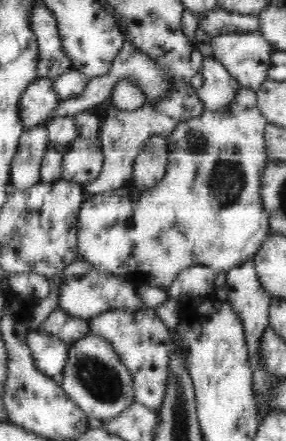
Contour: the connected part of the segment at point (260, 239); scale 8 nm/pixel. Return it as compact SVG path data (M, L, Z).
M240 87L233 97L233 101L223 110L211 112L205 110L204 115L191 118L175 127L175 131L171 133L171 137L167 141L167 167L164 177L153 188L145 191L137 191L136 189L127 188L123 185L114 190L109 190L100 194L88 194L86 201L82 204L79 211L77 228L77 243L80 259L87 261L92 267L102 269L104 273L119 276L119 279L128 281L128 283L136 283L141 285L156 285L167 289L171 282L177 277L180 271L192 265L207 265L213 268L217 273L220 271L229 271L236 265L242 264L247 260L252 260L260 246L263 245L266 237L270 233L268 227L268 217L264 212L263 201L259 195L259 179L260 171L263 170L264 163L267 162L269 155L267 154L266 144L264 141L264 132L267 128L268 121L258 109L258 98L256 92L250 88Z

